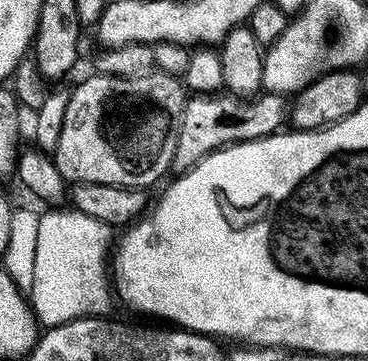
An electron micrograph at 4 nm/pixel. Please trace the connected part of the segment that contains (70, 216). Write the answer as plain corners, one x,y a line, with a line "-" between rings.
52,207
47,211
49,213
45,213
44,211
39,214
40,219
38,223
36,248
34,254
33,280
32,285
28,290
28,299
31,304
32,311
36,316
37,322
41,326
51,327
53,325
61,325
67,321
73,321
73,319
76,317
91,317
93,315
107,314
107,309
111,307
112,301
114,302
114,289
110,284
110,250
114,245
114,237
112,241
112,233
114,233
113,226
107,225
106,223
98,223
98,219
90,219
90,215
82,215
82,211
78,211
77,209
73,209
71,207

